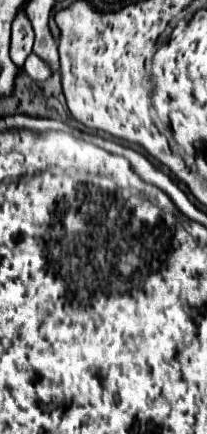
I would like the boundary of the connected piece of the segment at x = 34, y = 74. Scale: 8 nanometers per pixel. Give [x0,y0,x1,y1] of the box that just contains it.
[24,53,52,81]

